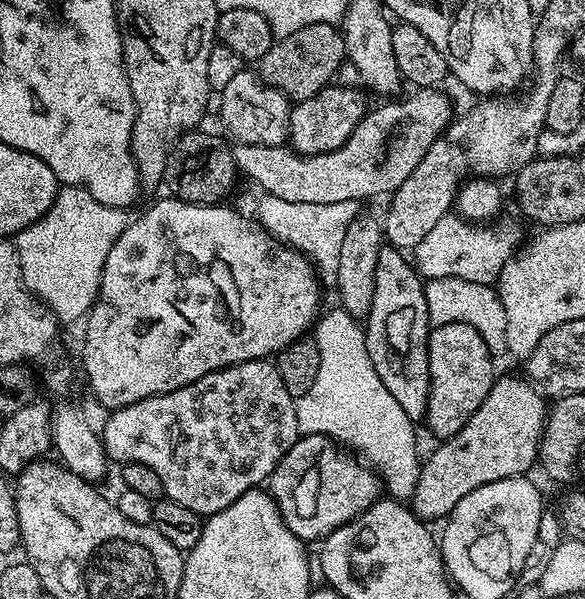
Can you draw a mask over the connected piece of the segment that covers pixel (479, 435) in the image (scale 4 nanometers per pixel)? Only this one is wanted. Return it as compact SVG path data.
M499 376L492 391L488 391L488 399L476 407L476 415L460 427L455 437L445 438L427 461L425 458L421 462L412 496L416 516L427 523L433 523L437 517L445 519L468 491L476 491L484 483L496 483L496 479L529 474L539 460L538 449L547 420L547 398L525 376Z

